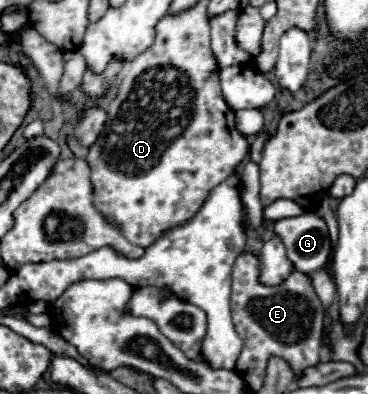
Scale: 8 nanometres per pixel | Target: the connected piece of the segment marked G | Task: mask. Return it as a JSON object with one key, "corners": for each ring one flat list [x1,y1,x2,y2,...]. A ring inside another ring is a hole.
{"corners":[[309,212,295,218,283,218,275,224,275,232,281,236,287,258,293,262,295,270,311,274,327,264,331,238,325,220,317,214]]}

